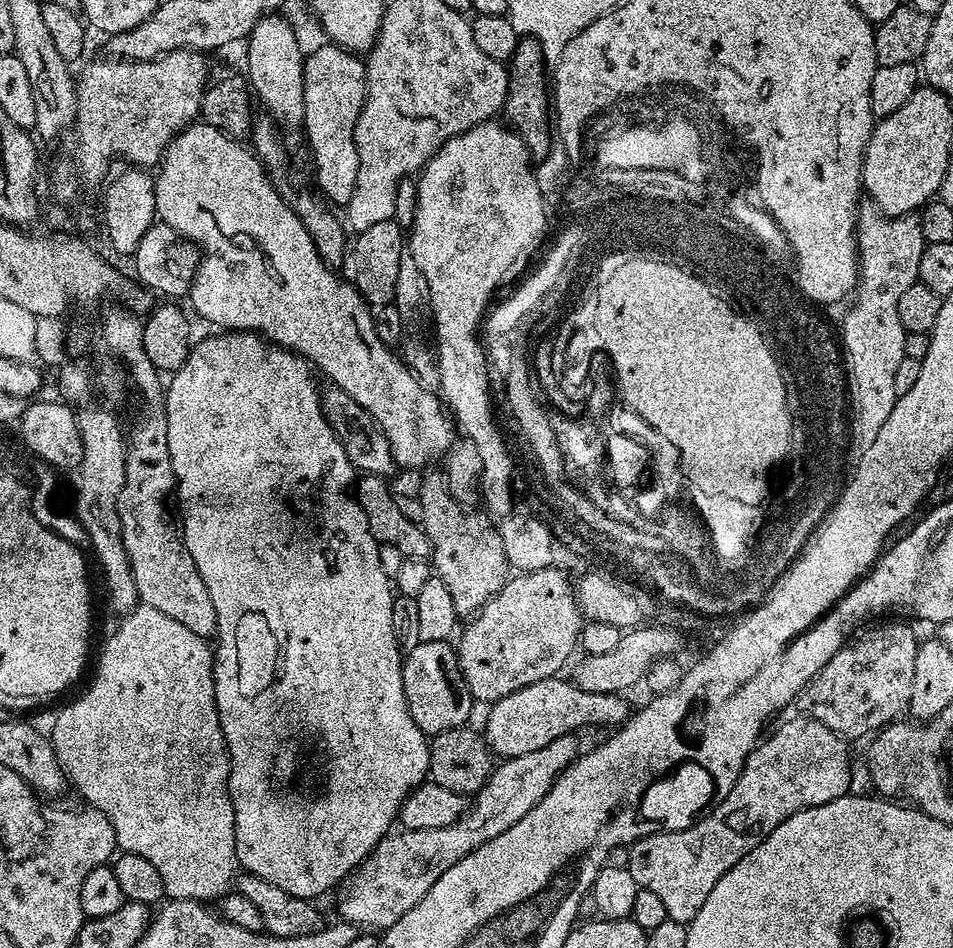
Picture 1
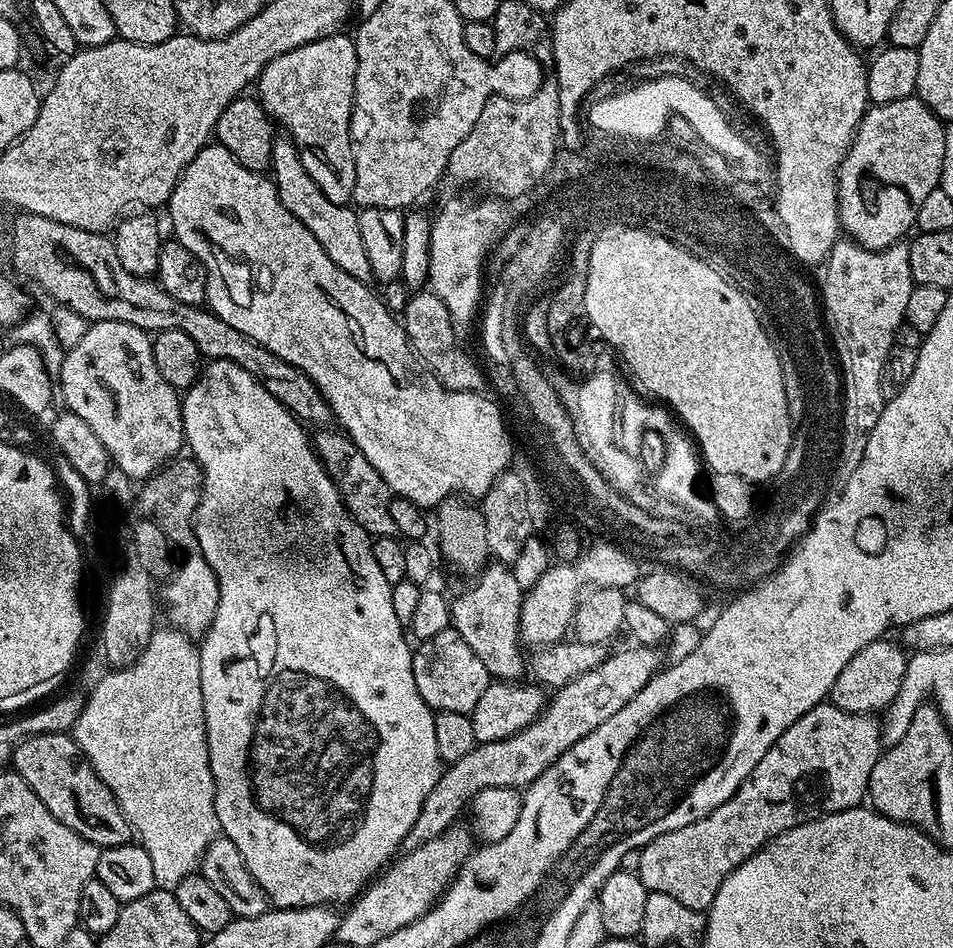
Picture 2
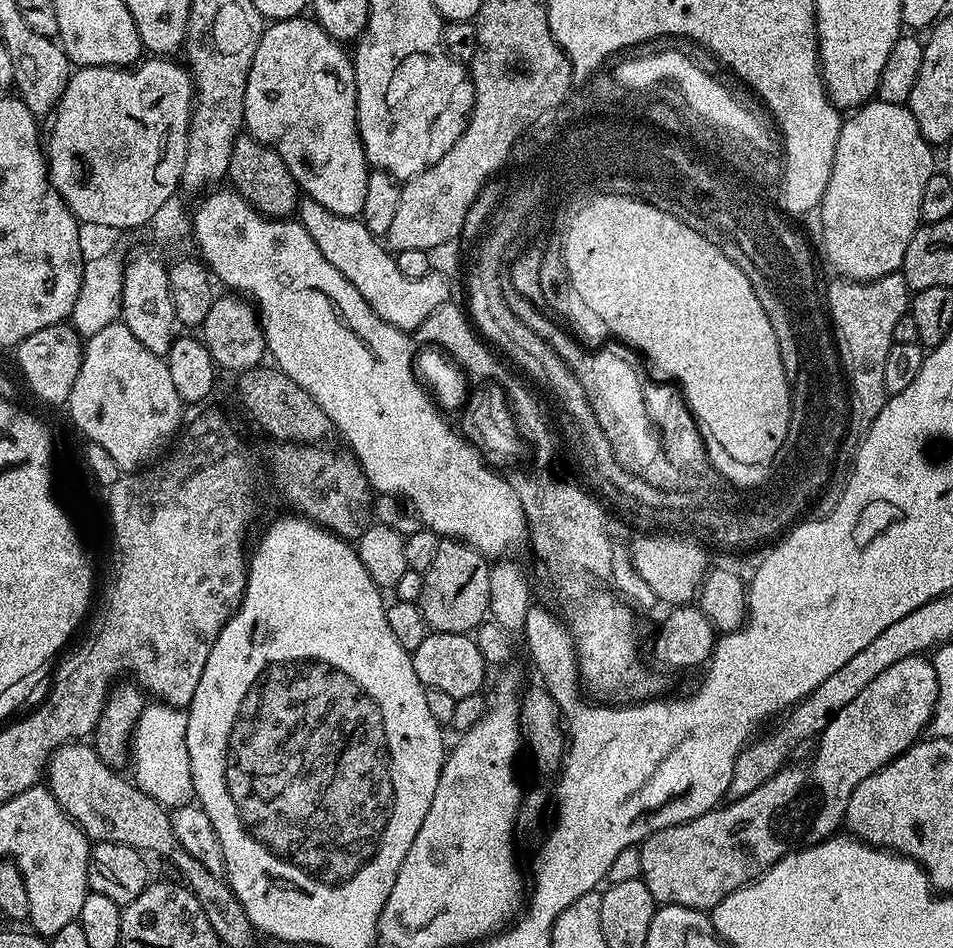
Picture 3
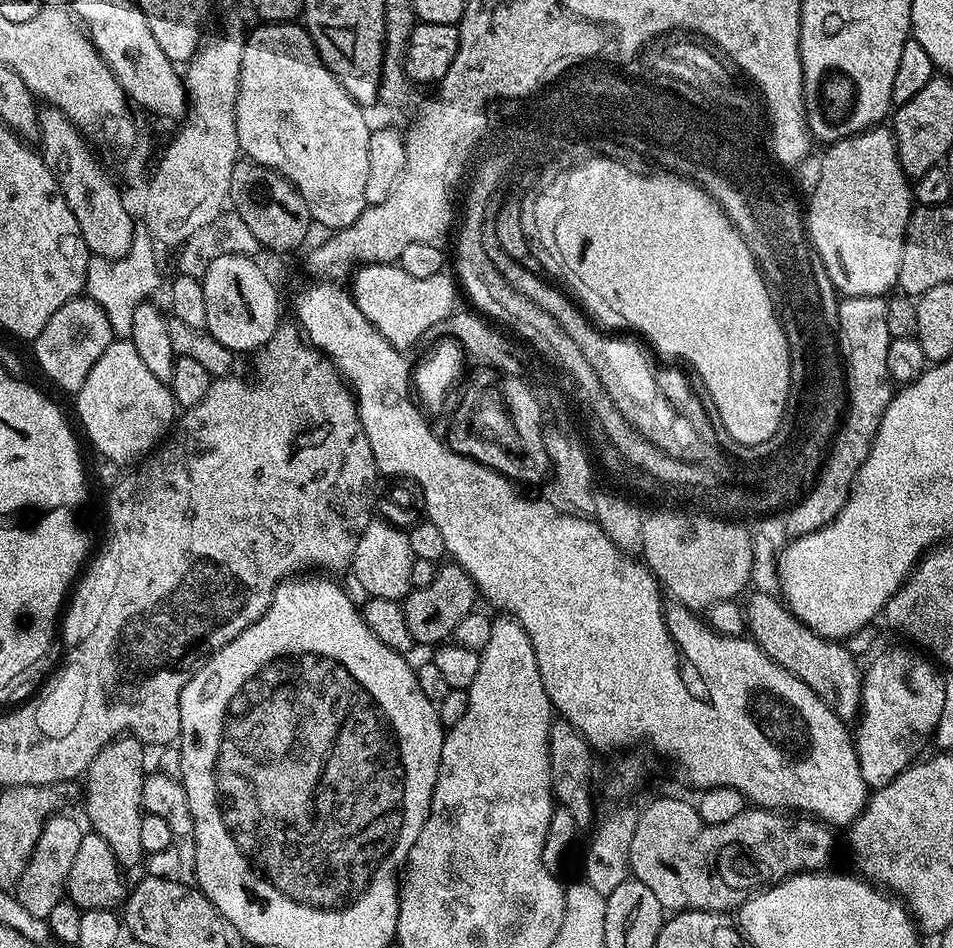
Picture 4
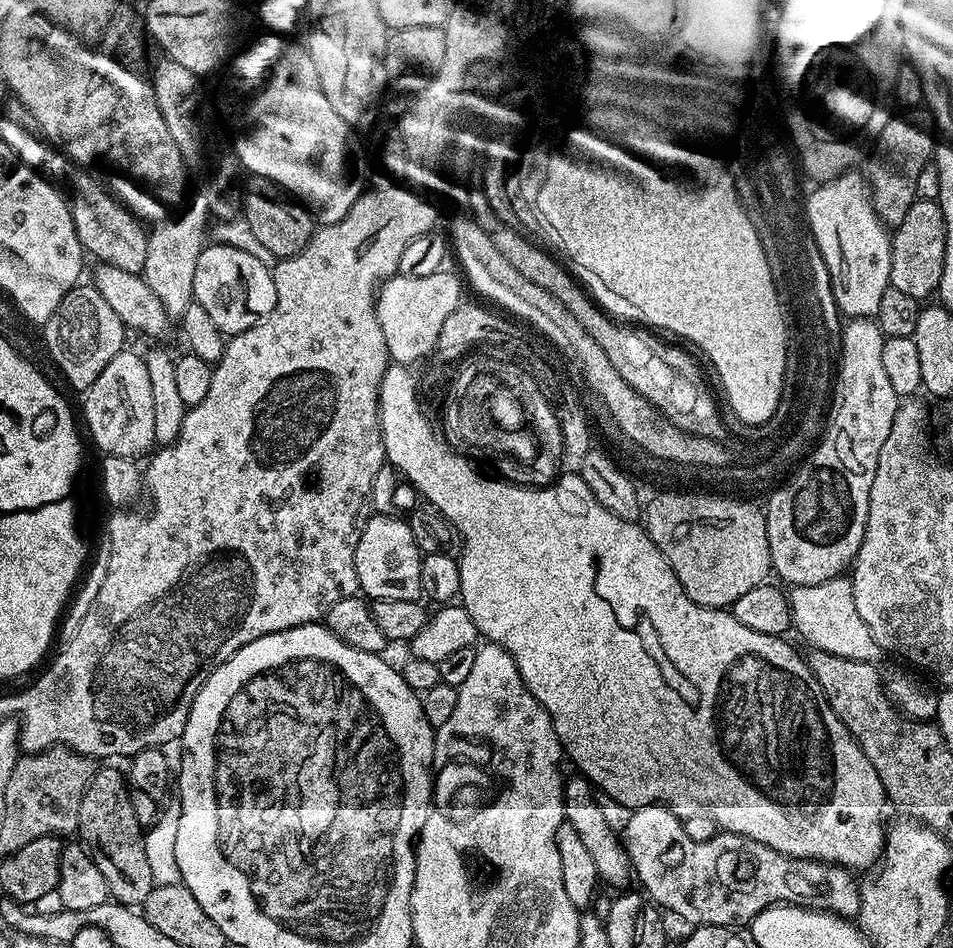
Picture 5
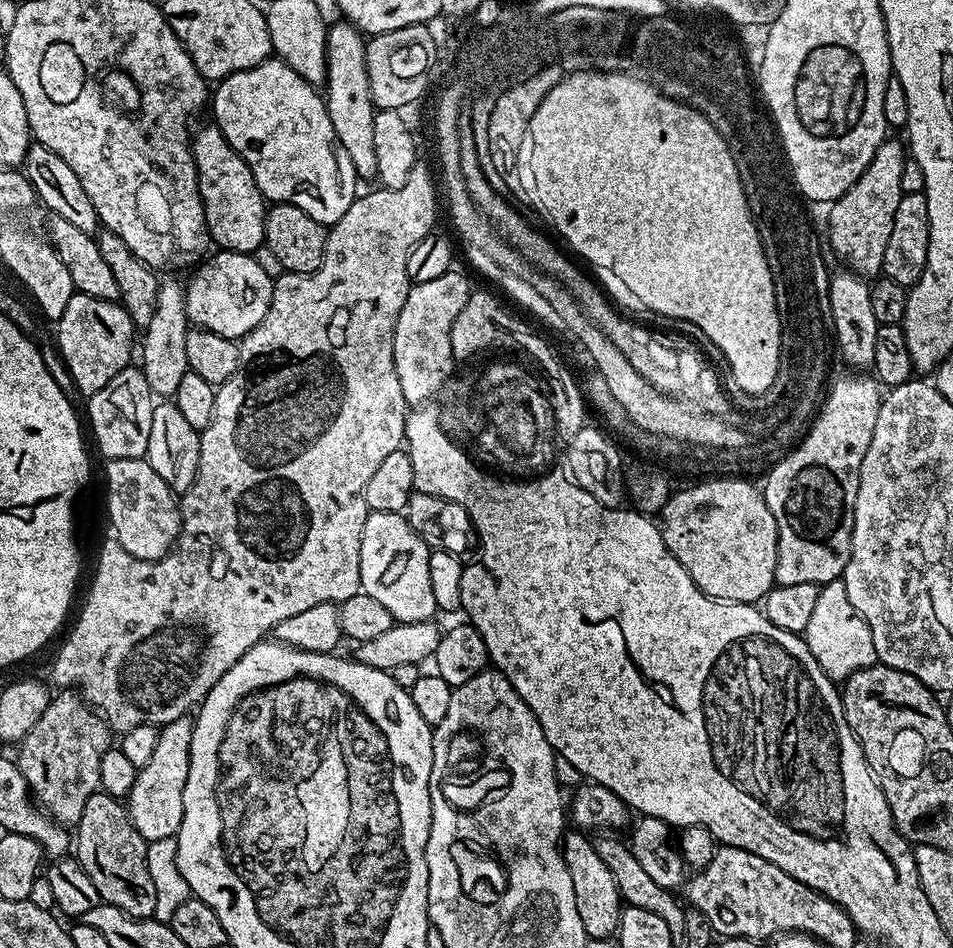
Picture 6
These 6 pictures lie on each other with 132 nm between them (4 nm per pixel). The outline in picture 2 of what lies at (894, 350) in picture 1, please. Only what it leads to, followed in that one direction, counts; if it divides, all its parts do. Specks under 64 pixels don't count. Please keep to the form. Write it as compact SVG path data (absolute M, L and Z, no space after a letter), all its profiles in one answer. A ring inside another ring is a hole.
M840 238L830 250L822 271L824 281L818 284L818 296L835 355L841 361L856 360L848 372L846 368L847 383L852 383L846 388L847 403L852 403L856 412L879 413L882 366L896 343L898 326L905 323L906 302L914 287L908 244L891 244L880 252L871 252L851 238Z

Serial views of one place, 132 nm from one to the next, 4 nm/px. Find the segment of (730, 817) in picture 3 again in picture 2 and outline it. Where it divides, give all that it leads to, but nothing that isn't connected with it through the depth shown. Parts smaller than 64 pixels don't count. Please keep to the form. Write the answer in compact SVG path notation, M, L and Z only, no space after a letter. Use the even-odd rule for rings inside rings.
M831 702L814 706L802 714L802 718L798 718L798 722L794 722L794 726L790 726L786 734L782 734L782 738L778 738L766 754L762 754L762 762L754 766L752 775L744 779L740 789L729 800L722 802L722 806L706 814L706 818L690 822L690 826L682 826L682 830L670 830L639 849L640 880L649 892L670 894L670 898L682 902L682 906L690 906L690 910L703 913L712 905L729 874L775 836L826 814L855 808L865 799L868 779L882 751L880 724L876 720L879 719L875 715L847 712Z

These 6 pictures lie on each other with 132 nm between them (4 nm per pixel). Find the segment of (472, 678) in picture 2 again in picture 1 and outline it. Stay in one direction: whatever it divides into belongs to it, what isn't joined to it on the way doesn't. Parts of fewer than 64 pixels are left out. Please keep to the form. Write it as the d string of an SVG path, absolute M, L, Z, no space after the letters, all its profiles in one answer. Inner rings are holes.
M448 640L438 642L420 642L414 649L406 653L402 660L402 690L406 694L406 706L410 710L410 718L422 730L424 735L431 738L442 734L446 730L465 727L472 716L474 701L470 690L464 681L460 669L460 657L455 647L451 648Z

